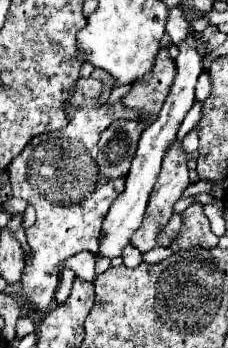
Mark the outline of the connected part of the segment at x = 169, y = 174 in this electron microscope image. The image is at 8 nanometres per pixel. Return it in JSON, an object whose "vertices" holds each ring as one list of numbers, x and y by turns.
{"vertices":[[172,144,170,150,166,152,164,160,162,160,162,170,160,170,160,176,156,180,156,186,150,194,150,200,148,200,148,210,144,212,144,222,140,224,140,228,136,230,136,234,132,234,132,246,138,248,140,252,148,252,152,250,156,244,156,236,158,232,168,224,170,216,172,216,172,206,176,204,176,200,182,196,182,192,186,190,188,186,188,166,186,166,186,154,182,152,182,146,180,144]]}

